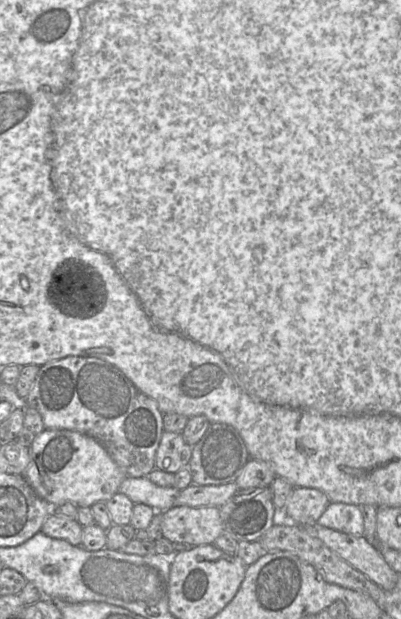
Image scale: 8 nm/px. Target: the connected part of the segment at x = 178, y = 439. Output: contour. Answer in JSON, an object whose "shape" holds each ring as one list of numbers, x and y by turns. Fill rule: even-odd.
{"shape":[[165,431,162,434,156,452,156,469,176,473,189,467,192,446,186,441,182,432]]}

